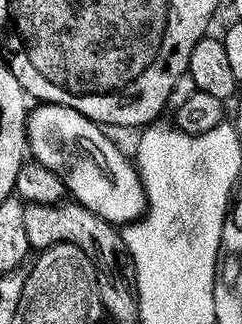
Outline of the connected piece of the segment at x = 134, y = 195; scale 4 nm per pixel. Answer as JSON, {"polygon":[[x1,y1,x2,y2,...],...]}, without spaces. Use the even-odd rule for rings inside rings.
{"polygon":[[52,102,36,105,36,110,25,118,25,146,30,157,49,172,53,172,65,184,68,195,79,205,96,214,98,218,112,224,126,224,141,218,145,212,143,185,139,182,139,173,132,159,127,158,106,138,104,127,97,122,91,122,81,112,73,108,58,106]]}

